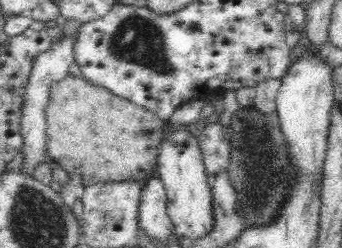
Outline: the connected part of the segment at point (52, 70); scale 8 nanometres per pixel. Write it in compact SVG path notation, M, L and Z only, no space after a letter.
M66 35L56 38L52 45L48 47L48 51L41 51L32 62L31 73L29 75L28 85L25 87L23 95L23 108L21 111L20 127L21 136L23 137L23 171L25 173L33 173L34 167L44 161L44 151L46 137L46 116L44 116L44 107L48 103L48 95L50 95L50 85L58 79L64 79L68 75L68 67L75 61L73 52L74 44L77 40L75 35Z

